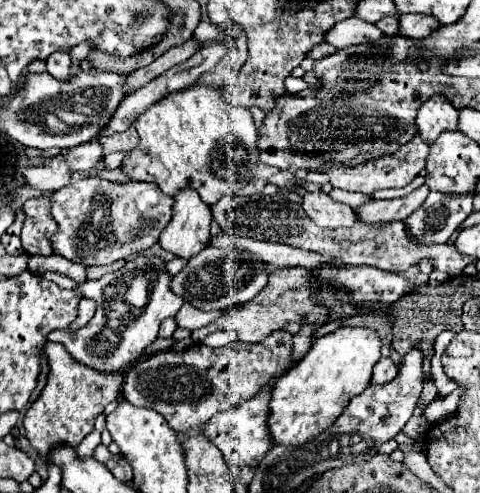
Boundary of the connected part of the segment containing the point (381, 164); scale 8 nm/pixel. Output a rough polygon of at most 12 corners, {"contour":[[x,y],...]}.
{"contour":[[415,135],[387,157],[345,167],[325,161],[333,187],[359,193],[409,185],[429,143]]}

